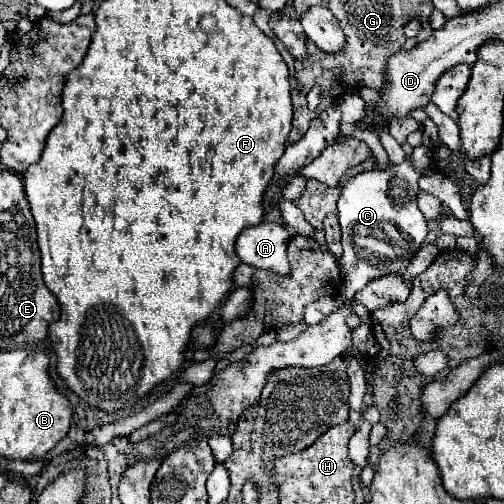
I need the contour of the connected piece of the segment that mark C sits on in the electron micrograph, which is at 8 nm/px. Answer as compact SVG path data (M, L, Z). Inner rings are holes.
M416 147L412 153L412 161L402 161L400 165L390 165L386 169L372 169L352 177L338 199L338 217L342 227L342 245L344 255L340 257L342 271L342 299L348 303L354 315L360 317L360 325L352 329L352 343L360 349L366 363L372 363L378 355L378 345L372 335L370 313L354 302L354 295L366 287L376 277L388 273L402 273L416 251L422 247L428 227L424 215L416 205L418 195L418 179L422 169L430 165L430 155L426 147Z

